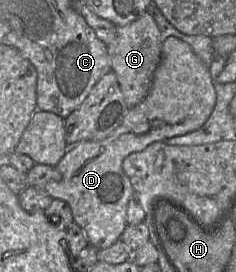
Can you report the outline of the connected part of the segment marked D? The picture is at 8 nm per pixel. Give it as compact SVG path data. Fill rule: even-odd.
M168 37L162 43L161 59L146 97L128 109L121 125L107 137L69 146L55 166L61 180L47 183L43 191L70 206L73 220L84 230L89 245L98 249L110 247L120 239L127 225L127 206L134 195L130 179L122 168L124 158L153 142L199 129L211 115L215 103L214 80L208 67L190 45Z

